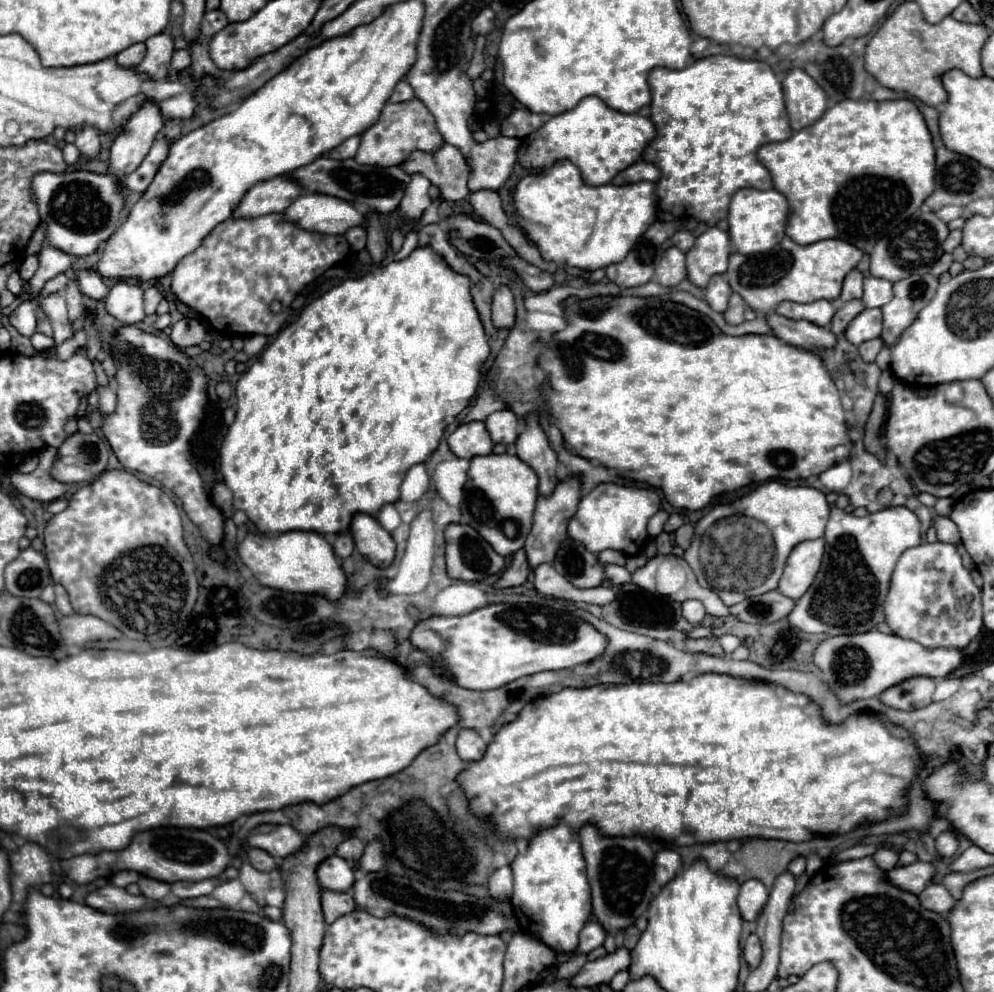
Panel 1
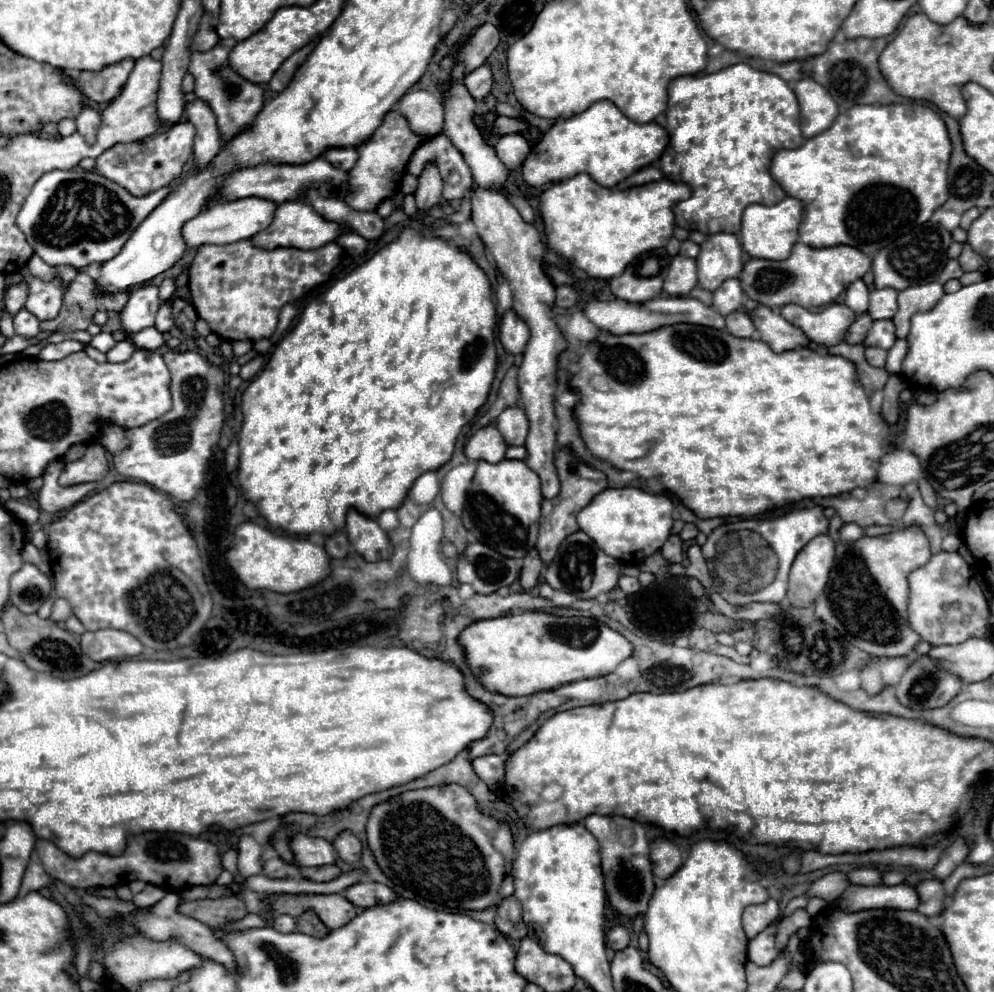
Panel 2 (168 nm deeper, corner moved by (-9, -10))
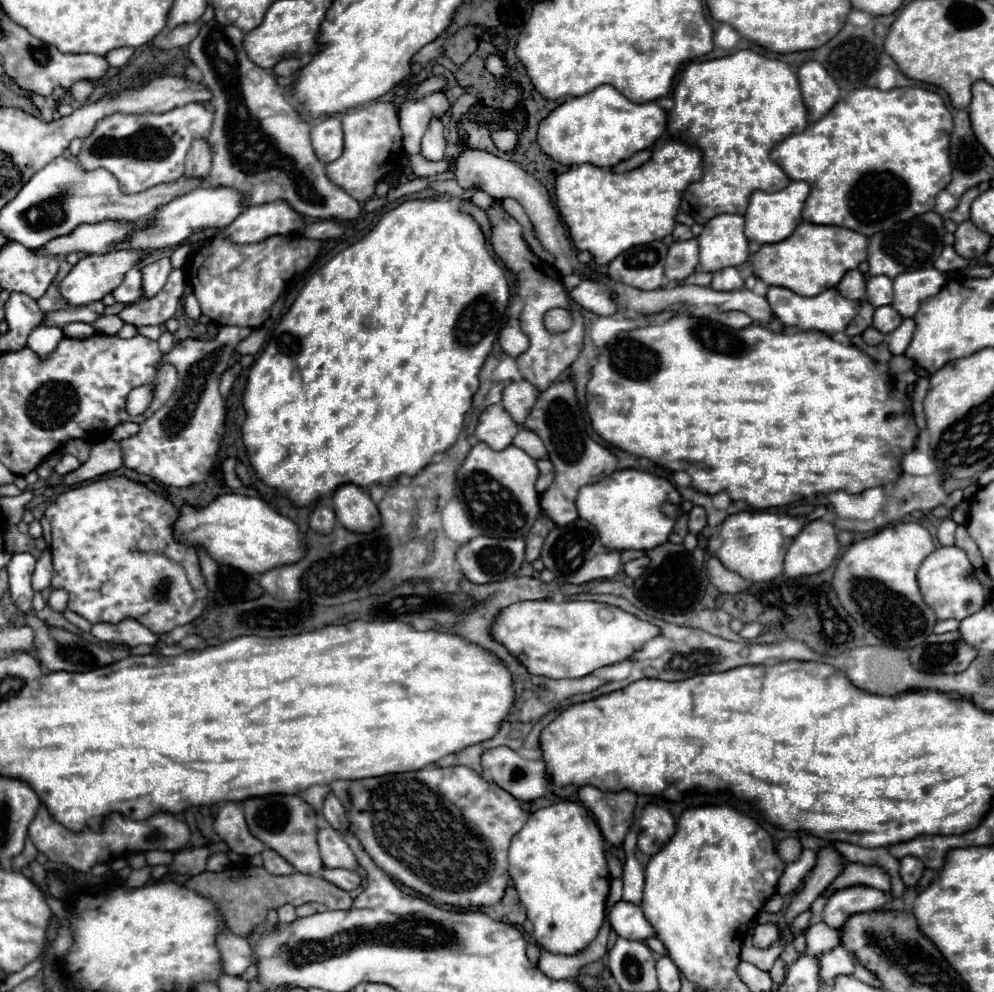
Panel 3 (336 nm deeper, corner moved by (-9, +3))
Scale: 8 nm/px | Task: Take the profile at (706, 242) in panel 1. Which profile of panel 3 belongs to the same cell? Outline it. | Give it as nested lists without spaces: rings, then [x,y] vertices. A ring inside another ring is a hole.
[[[742,215],[712,217],[704,225],[698,243],[702,271],[720,271],[724,267],[738,267],[746,263],[750,255]]]

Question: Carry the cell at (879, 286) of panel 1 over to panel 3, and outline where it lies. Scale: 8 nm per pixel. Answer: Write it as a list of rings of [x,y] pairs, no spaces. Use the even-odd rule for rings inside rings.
[[[878,275],[878,277],[868,277],[866,283],[866,301],[872,307],[882,307],[892,303],[892,279]]]

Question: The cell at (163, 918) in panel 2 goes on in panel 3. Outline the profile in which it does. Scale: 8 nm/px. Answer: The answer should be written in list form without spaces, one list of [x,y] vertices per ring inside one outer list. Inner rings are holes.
[[[228,929],[220,933],[218,947],[222,953],[222,963],[224,963],[224,973],[226,975],[242,975],[252,963],[254,963],[254,951],[252,945]]]

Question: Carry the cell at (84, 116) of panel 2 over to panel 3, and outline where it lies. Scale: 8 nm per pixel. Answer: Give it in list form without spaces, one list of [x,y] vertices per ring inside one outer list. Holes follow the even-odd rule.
[[[86,79],[76,81],[76,83],[72,83],[72,87],[70,87],[70,95],[72,95],[74,101],[78,101],[78,103],[86,103],[88,97],[92,95],[92,91],[94,91],[94,85],[92,85],[92,81],[86,81]]]

